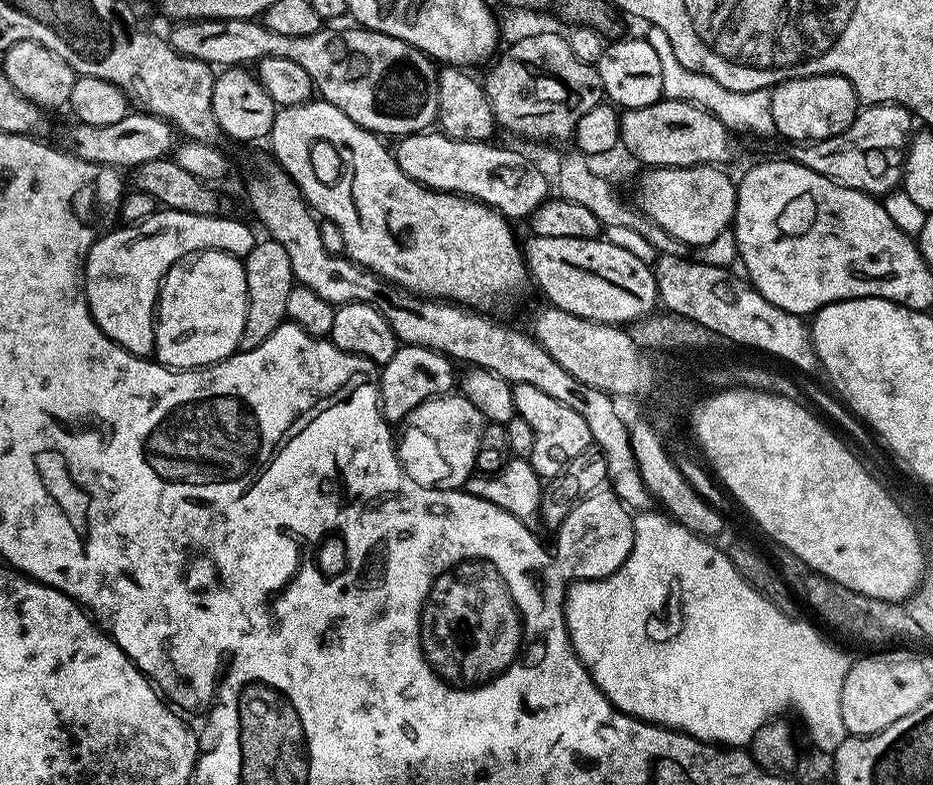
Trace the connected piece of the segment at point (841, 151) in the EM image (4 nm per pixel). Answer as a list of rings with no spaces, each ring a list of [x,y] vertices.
[[[870,104],[857,111],[854,122],[842,134],[831,136],[825,140],[800,142],[790,152],[791,159],[796,163],[846,186],[850,190],[864,192],[867,196],[883,198],[890,192],[895,192],[901,187],[904,174],[904,158],[908,150],[909,139],[914,132],[914,117],[908,109],[900,104]]]

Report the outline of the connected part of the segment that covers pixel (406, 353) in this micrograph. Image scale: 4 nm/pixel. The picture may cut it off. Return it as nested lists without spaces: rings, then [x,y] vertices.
[[[412,345],[397,347],[393,358],[380,371],[380,410],[384,420],[391,424],[401,423],[422,402],[432,396],[451,393],[458,378],[453,368],[453,361],[440,352]]]

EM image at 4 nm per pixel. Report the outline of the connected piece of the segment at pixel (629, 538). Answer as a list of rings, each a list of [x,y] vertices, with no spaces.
[[[602,488],[587,496],[566,516],[556,529],[556,544],[552,546],[552,558],[554,562],[554,574],[560,580],[560,599],[565,600],[565,594],[570,584],[580,580],[600,580],[608,577],[619,568],[633,549],[634,530],[633,515],[629,509],[621,503],[617,496],[609,489]]]

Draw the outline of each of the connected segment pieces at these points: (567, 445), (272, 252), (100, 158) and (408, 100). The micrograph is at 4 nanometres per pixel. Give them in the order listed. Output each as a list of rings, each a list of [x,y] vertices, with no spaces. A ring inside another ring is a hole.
[[[514,384],[512,392],[515,415],[526,418],[530,430],[534,430],[534,450],[530,457],[534,470],[545,481],[551,482],[566,465],[578,458],[578,454],[582,454],[582,450],[593,445],[590,426],[586,426],[578,410],[570,410],[570,406],[558,402],[558,398],[550,398],[550,394],[538,390],[538,386]]]
[[[257,239],[250,254],[243,257],[242,261],[245,268],[248,305],[239,351],[245,352],[254,350],[254,346],[262,346],[262,342],[266,342],[266,338],[270,338],[270,334],[274,334],[274,330],[278,330],[278,326],[285,323],[286,301],[294,281],[290,270],[290,258],[277,240]]]
[[[139,110],[129,111],[126,118],[110,126],[90,126],[79,122],[64,136],[64,151],[82,158],[86,162],[98,162],[111,168],[135,170],[143,163],[167,157],[174,148],[174,129],[160,116],[152,116]]]
[[[182,20],[171,25],[172,29],[166,32],[166,39],[170,47],[178,50],[178,54],[182,54],[186,58],[194,58],[201,60],[203,64],[209,66],[244,66],[249,62],[255,62],[262,58],[290,58],[290,62],[298,62],[298,66],[302,66],[302,70],[310,75],[313,87],[321,96],[321,99],[330,102],[334,106],[338,106],[338,110],[342,110],[342,114],[346,114],[346,118],[353,120],[358,126],[362,126],[368,132],[374,132],[381,138],[389,138],[388,136],[396,136],[395,138],[403,138],[410,136],[414,132],[422,132],[431,129],[437,123],[436,115],[438,114],[438,78],[436,77],[438,68],[432,58],[425,55],[424,52],[418,50],[414,46],[402,39],[394,38],[392,35],[382,34],[378,31],[370,31],[359,26],[352,27],[348,30],[335,31],[332,26],[321,27],[320,31],[314,34],[302,34],[301,36],[287,36],[286,34],[278,34],[274,30],[264,27],[263,23],[253,22],[250,20]]]

